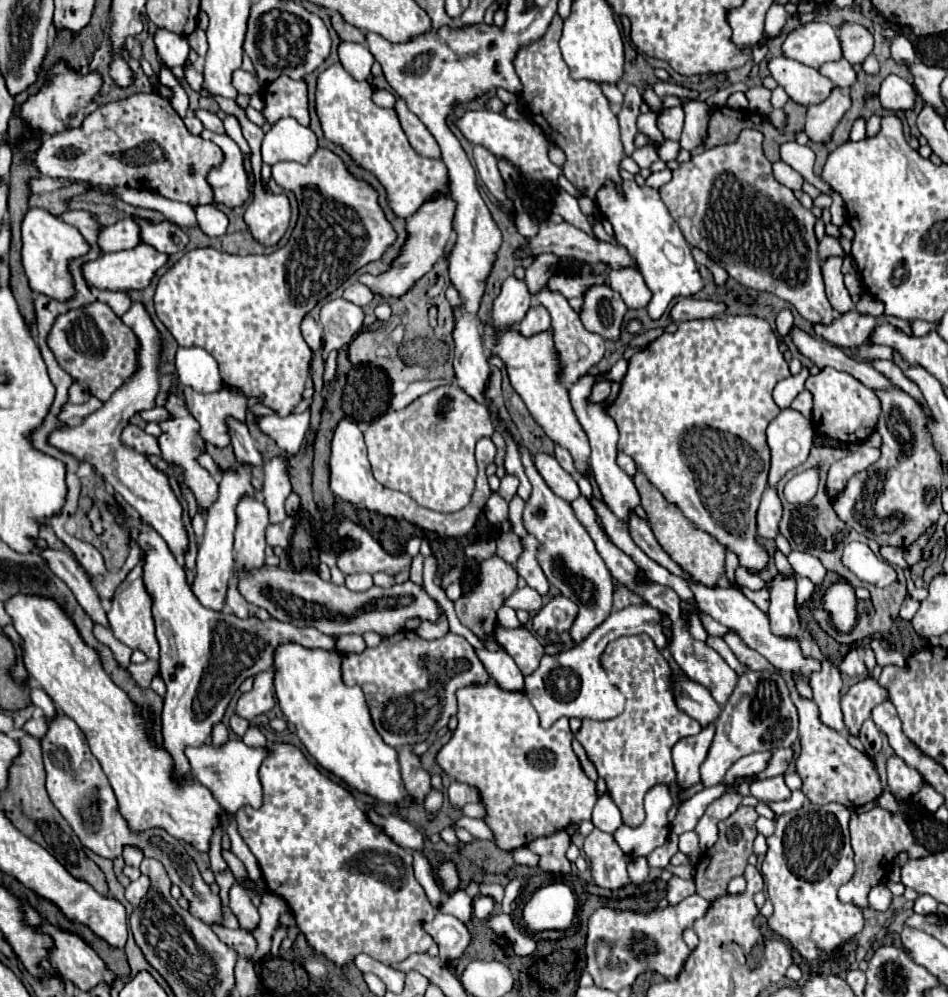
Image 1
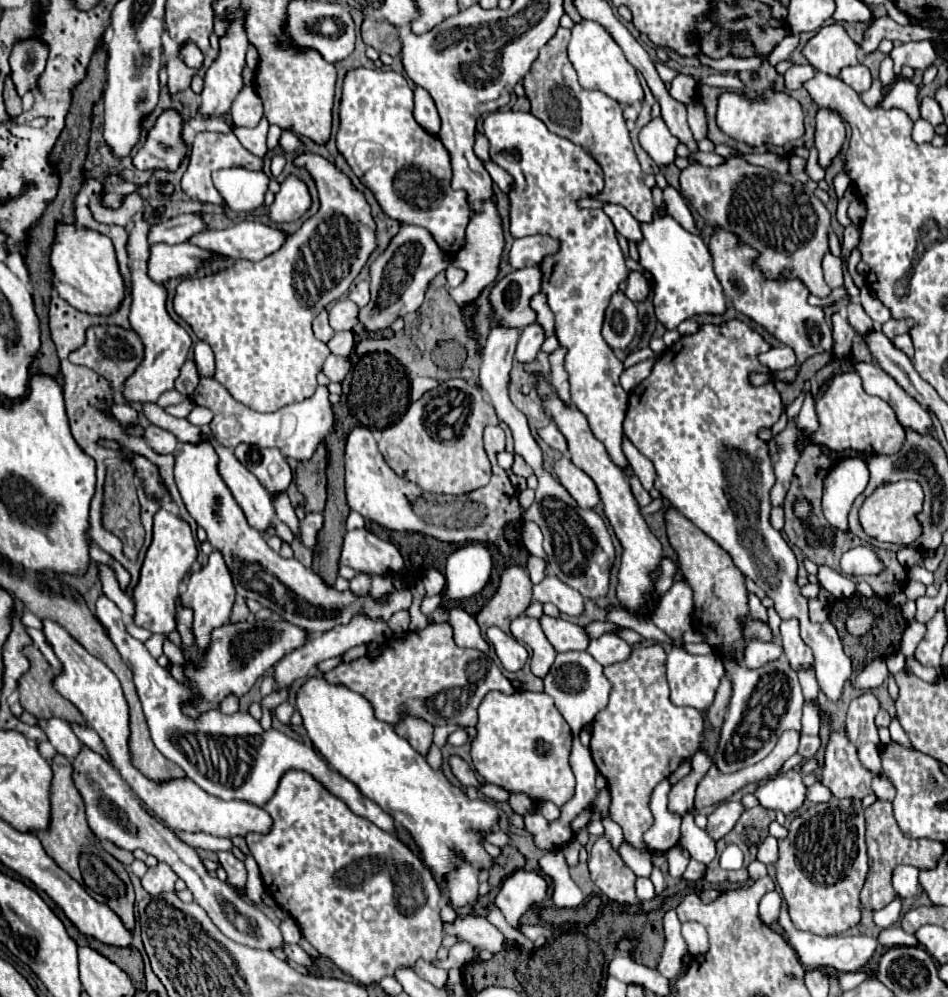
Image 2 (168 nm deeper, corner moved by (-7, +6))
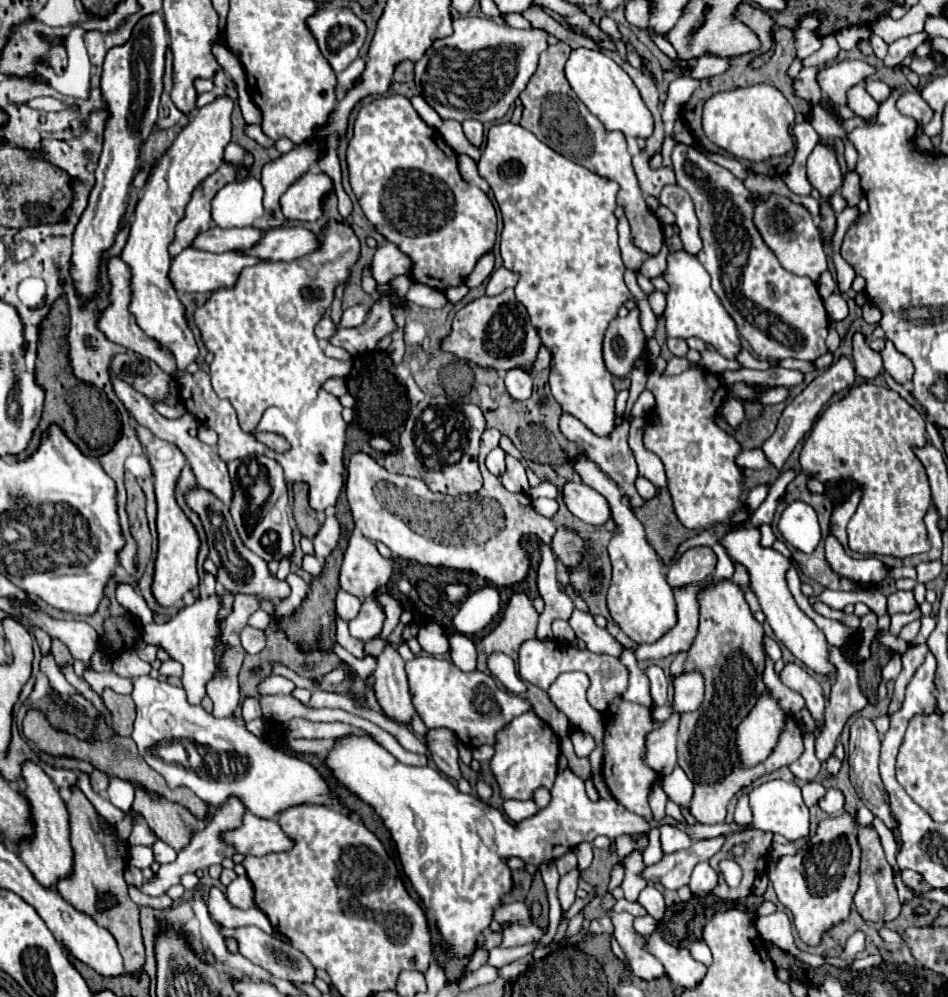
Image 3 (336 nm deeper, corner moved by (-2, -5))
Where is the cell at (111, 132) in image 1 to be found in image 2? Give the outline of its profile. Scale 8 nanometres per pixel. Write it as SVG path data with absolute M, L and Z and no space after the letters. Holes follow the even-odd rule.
M175 109L163 111L153 129L147 131L147 141L133 157L133 167L139 171L177 171L187 157L187 145L183 141L183 117Z

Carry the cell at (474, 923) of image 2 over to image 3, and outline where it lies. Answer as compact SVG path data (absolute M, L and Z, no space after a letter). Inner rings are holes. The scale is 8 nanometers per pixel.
M508 924L506 928L502 928L502 936L504 936L502 948L532 944L532 942L538 942L544 934L546 934L546 928L540 928L536 924L528 924L528 926Z

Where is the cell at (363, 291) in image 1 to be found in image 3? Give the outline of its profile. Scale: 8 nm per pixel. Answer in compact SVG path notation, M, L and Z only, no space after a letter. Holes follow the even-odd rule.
M358 304L358 306L344 310L344 314L340 318L340 326L342 328L358 328L364 324L364 320L366 320L366 308L362 304Z

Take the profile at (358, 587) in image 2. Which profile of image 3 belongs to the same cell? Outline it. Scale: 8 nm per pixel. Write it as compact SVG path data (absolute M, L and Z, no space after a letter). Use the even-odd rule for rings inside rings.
M344 590L338 592L338 598L336 598L336 614L340 620L344 622L350 622L356 614L360 612L360 600Z

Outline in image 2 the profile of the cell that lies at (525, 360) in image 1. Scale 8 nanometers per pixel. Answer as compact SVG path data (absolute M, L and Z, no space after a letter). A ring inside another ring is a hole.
M535 371L535 389L537 395L543 401L543 409L545 413L559 425L559 431L565 435L567 443L569 443L569 457L571 461L585 471L597 485L599 497L605 505L605 515L611 521L617 539L623 545L623 557L621 557L621 571L619 571L619 585L617 585L617 597L621 601L623 607L627 607L631 613L641 613L641 615L649 615L649 607L647 607L647 593L653 591L653 579L649 577L651 571L655 571L659 567L661 561L661 543L657 541L657 537L653 537L653 533L649 531L647 523L643 521L643 515L639 513L639 505L629 489L629 481L623 475L623 471L609 459L605 447L601 445L601 441L591 433L591 427L587 425L587 417L583 417L583 413L579 413L579 409L575 409L573 405L563 405L563 401L559 401L559 397L555 397L555 389L553 385L543 377L543 373Z

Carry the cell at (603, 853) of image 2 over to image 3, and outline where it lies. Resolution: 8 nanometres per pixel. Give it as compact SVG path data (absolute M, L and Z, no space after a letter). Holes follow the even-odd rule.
M606 894L602 896L602 906L606 908L608 916L612 918L612 924L614 924L614 934L616 934L616 940L618 944L622 946L622 950L626 952L630 964L632 964L632 972L634 976L642 976L644 980L652 980L656 976L664 976L664 968L662 964L648 952L646 948L646 940L640 938L634 928L632 928L632 920L634 916L628 914L628 912L612 912L612 906L614 906L614 898L612 894Z

